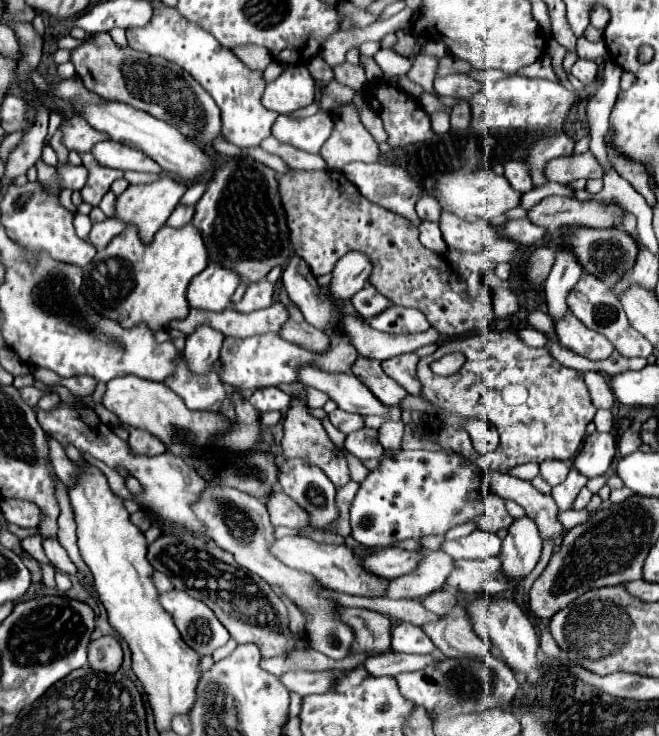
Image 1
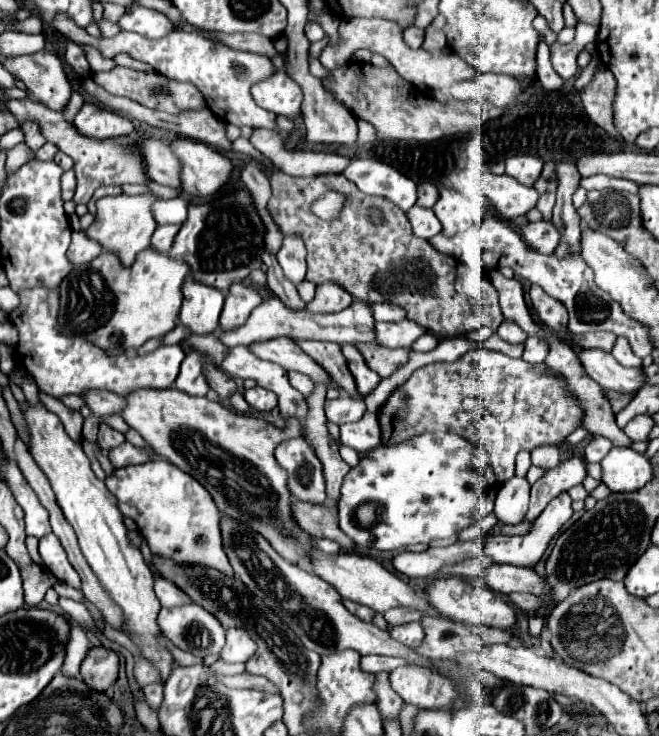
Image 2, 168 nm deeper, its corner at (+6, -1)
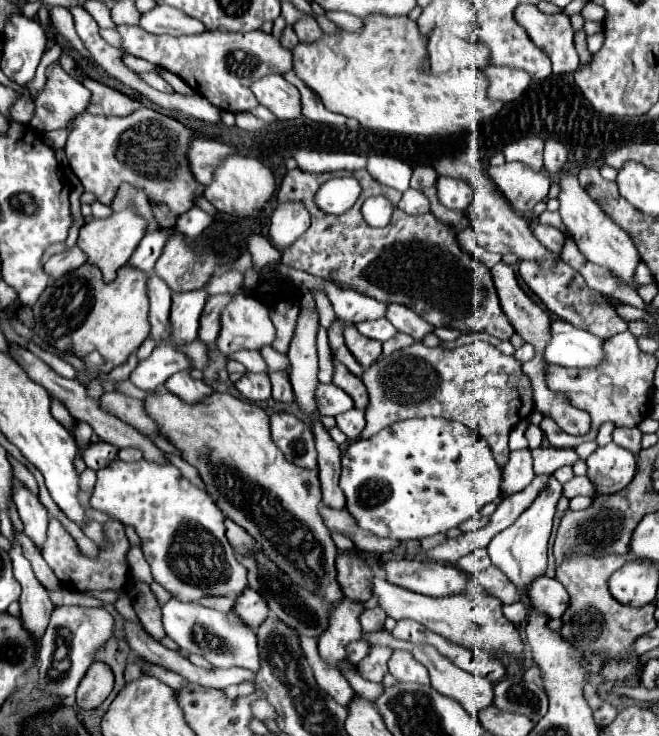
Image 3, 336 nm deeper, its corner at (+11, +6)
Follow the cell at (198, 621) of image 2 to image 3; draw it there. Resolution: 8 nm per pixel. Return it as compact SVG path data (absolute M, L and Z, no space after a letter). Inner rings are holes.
M171 598L167 604L163 604L163 628L167 636L179 644L179 648L183 648L189 654L195 652L205 656L217 668L239 666L251 672L257 672L259 668L255 632L243 628L243 624L239 624L239 620L233 614L225 614L193 602L179 602Z

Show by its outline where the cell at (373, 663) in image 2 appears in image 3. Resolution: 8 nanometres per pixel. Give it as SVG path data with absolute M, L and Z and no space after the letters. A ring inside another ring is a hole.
M355 640L353 644L349 644L347 652L349 652L349 662L357 666L369 654L369 646L365 644L365 640Z

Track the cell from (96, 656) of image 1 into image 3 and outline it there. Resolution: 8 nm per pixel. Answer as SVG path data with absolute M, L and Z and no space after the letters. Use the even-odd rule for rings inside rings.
M93 662L77 688L77 706L97 708L113 690L113 672L105 662Z

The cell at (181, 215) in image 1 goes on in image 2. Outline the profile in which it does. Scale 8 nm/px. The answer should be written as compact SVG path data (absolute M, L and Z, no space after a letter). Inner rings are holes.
M162 225L162 227L156 227L156 231L154 231L154 235L152 235L152 243L150 243L150 247L168 253L170 247L172 247L174 235L178 233L178 229L180 229L178 225Z

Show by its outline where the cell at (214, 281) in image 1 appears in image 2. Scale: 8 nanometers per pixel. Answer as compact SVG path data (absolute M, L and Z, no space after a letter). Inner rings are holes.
M190 277L184 287L184 301L180 307L180 323L186 323L194 335L210 335L218 331L218 317L224 305L224 293L206 287L202 283L194 283Z

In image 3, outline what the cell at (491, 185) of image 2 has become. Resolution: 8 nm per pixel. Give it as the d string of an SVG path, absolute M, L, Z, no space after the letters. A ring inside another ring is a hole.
M505 162L501 166L489 166L487 174L519 214L529 214L537 202L547 198L549 176L545 172L533 172L525 164Z

